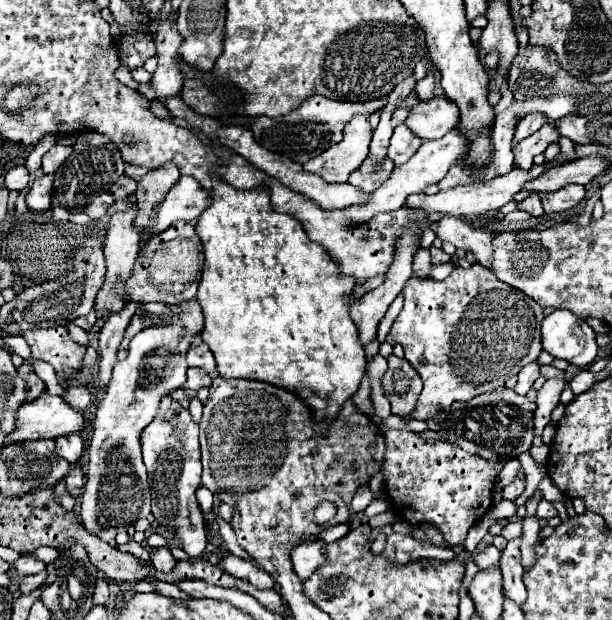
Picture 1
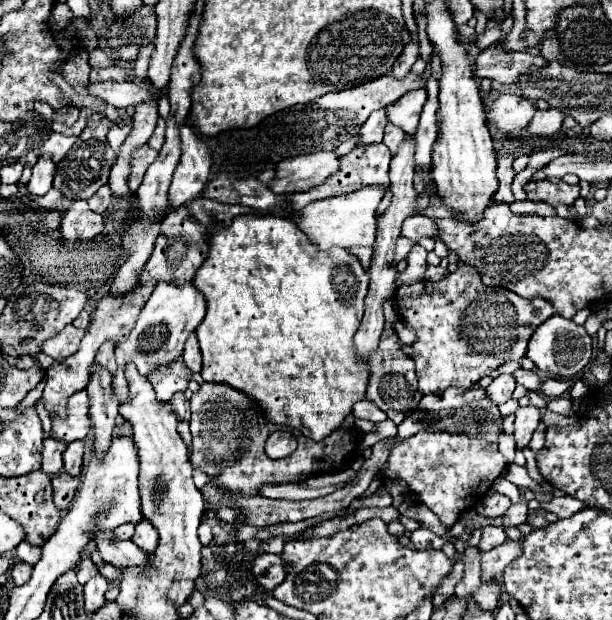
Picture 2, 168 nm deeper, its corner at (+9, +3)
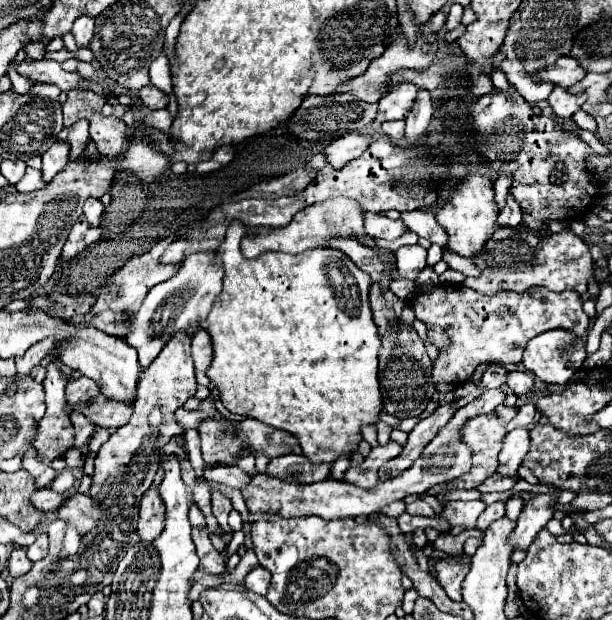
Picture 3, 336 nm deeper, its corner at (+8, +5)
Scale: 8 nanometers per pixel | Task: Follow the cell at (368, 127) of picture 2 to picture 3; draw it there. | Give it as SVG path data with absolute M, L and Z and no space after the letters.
M344 135L322 149L326 161L334 169L342 169L350 159L360 157L372 143L370 135Z

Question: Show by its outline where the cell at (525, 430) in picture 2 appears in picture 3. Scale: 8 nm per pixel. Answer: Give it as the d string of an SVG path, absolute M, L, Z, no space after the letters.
M514 429L504 437L504 447L498 457L498 469L496 473L502 477L514 477L518 473L518 467L528 453L530 437L526 429Z

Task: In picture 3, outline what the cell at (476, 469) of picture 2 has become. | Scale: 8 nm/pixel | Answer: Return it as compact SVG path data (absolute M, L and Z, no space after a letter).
M498 405L492 413L486 413L486 415L478 415L474 419L470 419L464 429L462 429L462 437L464 437L464 443L474 451L474 465L468 473L460 475L458 479L454 479L446 491L450 489L474 489L478 487L484 479L488 479L490 475L496 473L496 467L498 467L498 453L502 449L502 439L504 435L508 433L506 431L506 425L516 417L518 413L518 407L504 407L504 405Z

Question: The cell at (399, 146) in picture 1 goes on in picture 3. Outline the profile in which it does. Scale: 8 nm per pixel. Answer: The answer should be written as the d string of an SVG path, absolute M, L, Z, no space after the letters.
M386 121L382 123L382 131L394 141L400 143L404 137L404 121Z

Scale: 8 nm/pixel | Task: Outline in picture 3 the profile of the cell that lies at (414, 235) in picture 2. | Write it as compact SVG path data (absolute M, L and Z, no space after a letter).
M366 213L364 215L364 231L366 231L366 235L370 235L374 239L398 239L408 229L400 219L392 221L380 213Z

